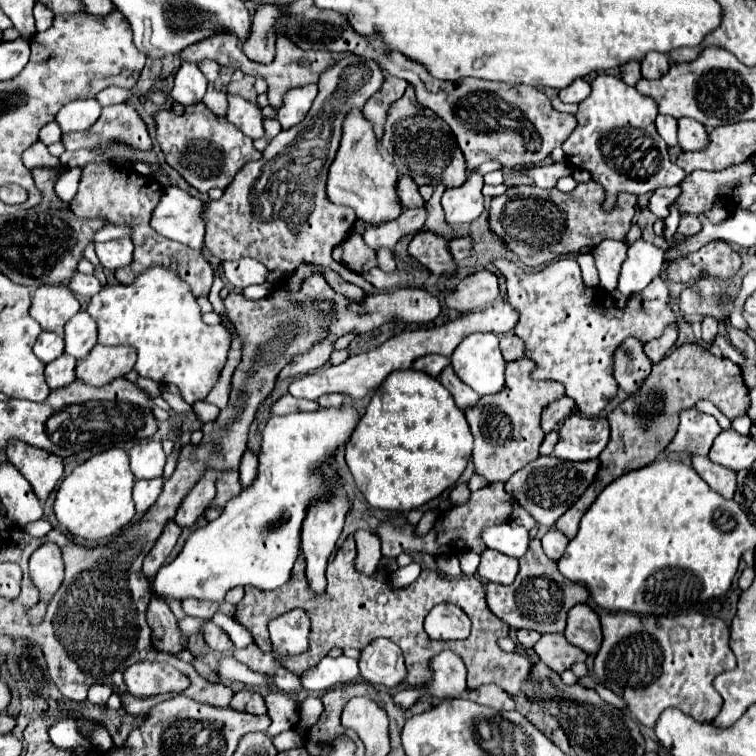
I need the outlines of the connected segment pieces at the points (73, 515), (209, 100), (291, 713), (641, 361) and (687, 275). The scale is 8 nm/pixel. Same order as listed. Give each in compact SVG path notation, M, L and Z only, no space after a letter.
M115 446L111 450L99 452L77 466L61 482L55 500L55 516L71 534L83 536L87 540L109 538L125 528L135 516L135 504L131 498L133 484L135 476L129 468L129 455L125 450Z
M209 84L207 94L205 94L205 106L209 106L209 110L213 110L213 114L217 114L217 116L225 116L225 112L227 112L225 92L219 92L213 88L213 84Z
M269 692L265 696L265 704L267 704L267 716L271 718L271 726L267 728L267 736L275 738L277 734L291 730L297 726L299 722L299 702L285 692Z
M625 342L615 358L615 380L619 388L633 396L649 376L651 366L653 364L645 356L643 346L637 346L637 342Z
M709 242L699 252L669 264L669 280L693 282L703 274L729 280L741 266L741 256L725 242Z

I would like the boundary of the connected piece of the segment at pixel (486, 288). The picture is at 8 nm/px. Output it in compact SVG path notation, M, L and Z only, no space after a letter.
M489 270L475 272L463 278L453 292L445 296L445 306L457 312L471 312L495 300L495 286L497 278Z

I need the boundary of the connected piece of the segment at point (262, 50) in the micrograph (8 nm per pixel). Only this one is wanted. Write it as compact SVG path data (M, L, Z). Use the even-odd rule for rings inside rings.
M261 6L255 10L251 34L243 42L243 52L249 60L259 64L269 64L275 58L275 34L271 26L279 14L277 6Z

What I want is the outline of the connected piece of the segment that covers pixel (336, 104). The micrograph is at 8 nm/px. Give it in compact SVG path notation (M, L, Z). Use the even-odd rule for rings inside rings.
M339 60L333 68L325 70L319 78L319 94L309 114L303 118L303 122L289 130L281 130L275 138L271 138L263 156L257 162L245 164L241 172L237 172L235 180L227 186L221 200L205 202L205 220L207 220L205 248L209 248L211 254L219 254L217 256L219 260L239 260L245 256L255 258L263 262L269 270L295 272L301 262L321 264L323 268L329 268L335 274L339 274L345 282L359 286L366 294L368 291L373 291L375 287L360 274L339 266L339 262L331 258L333 248L347 236L357 216L353 208L329 202L325 184L327 184L329 166L339 148L341 124L345 114L353 108L363 108L367 98L371 98L381 88L381 82L383 82L383 72L379 70L375 60Z

